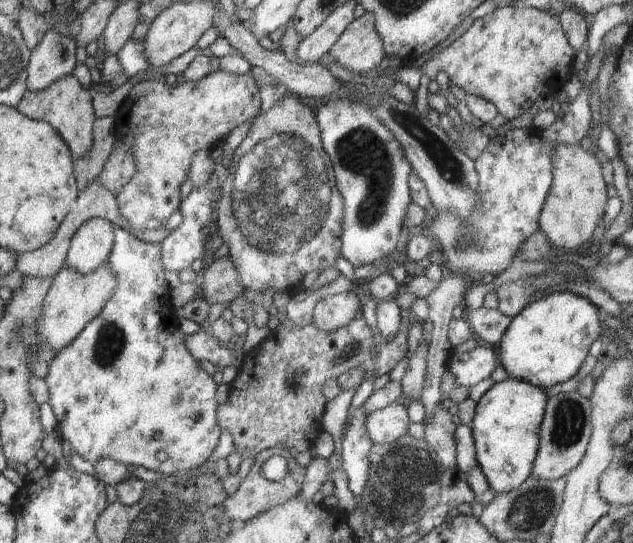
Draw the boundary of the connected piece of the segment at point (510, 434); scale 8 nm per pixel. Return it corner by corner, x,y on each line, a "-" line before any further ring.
509,377
494,383
478,400
470,428
480,468
489,488
494,492
507,493
516,490
531,475
539,449
539,432
548,399
544,389

